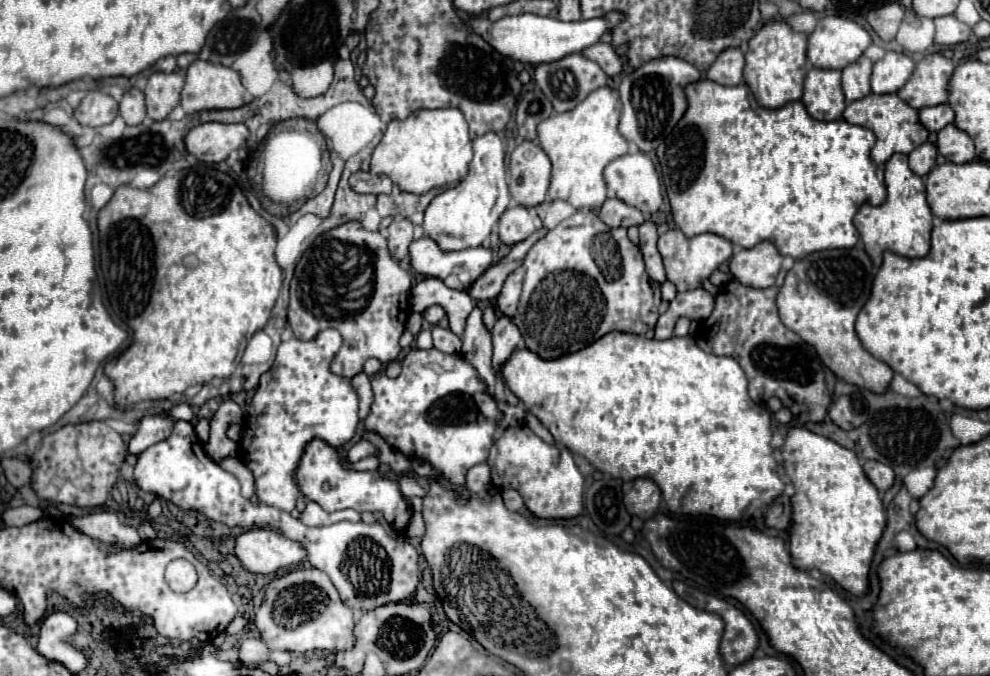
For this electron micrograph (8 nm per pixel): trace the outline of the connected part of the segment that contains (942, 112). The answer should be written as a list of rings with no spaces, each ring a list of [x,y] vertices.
[[[947,103],[935,105],[935,107],[923,107],[919,111],[919,117],[921,117],[921,123],[929,131],[941,131],[945,125],[955,121],[955,113],[953,113],[953,109]]]

